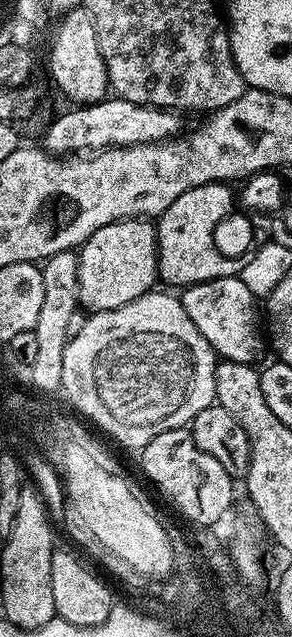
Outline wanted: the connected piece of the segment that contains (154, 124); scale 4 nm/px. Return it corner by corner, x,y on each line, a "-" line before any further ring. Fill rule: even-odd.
107,98
95,104
84,104
69,109
71,112
62,112
46,128
40,140
41,147
56,156
68,156
71,154
90,154
103,148
123,148
133,144
160,144
164,140
173,140
183,131
183,117
173,108
153,108
136,102

